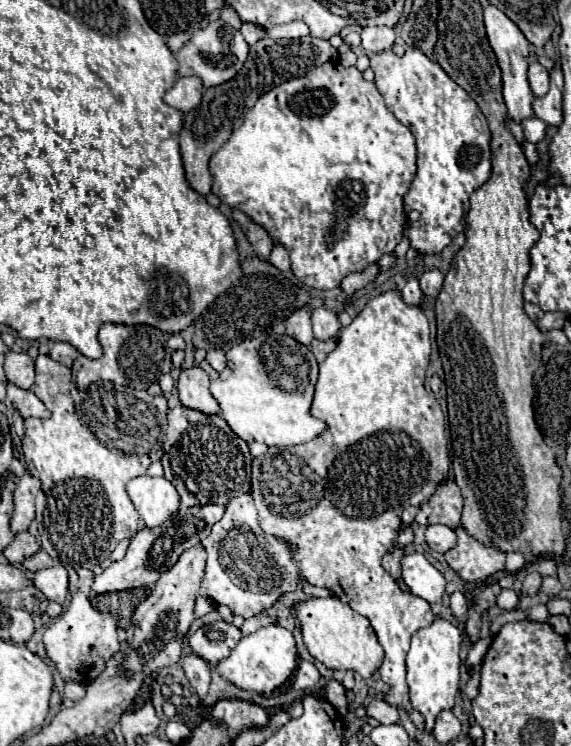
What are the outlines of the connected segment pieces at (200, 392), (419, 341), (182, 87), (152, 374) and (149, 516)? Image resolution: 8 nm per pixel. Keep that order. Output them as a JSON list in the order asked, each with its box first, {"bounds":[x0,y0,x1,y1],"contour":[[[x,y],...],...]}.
[{"bounds":[176,367,220,413],"contour":[[[202,367],[182,369],[180,379],[176,383],[182,405],[190,409],[198,409],[202,413],[220,413],[218,403],[208,391],[208,385],[210,385],[210,379]]]},{"bounds":[252,291,450,709],"contour":[[[386,291],[378,297],[374,297],[372,301],[366,303],[366,307],[358,313],[358,317],[340,331],[338,337],[338,345],[336,349],[320,363],[320,375],[318,375],[318,383],[316,383],[316,393],[314,393],[314,401],[310,407],[310,415],[316,419],[322,419],[326,423],[326,429],[312,441],[302,443],[302,445],[294,445],[294,447],[270,447],[264,455],[256,457],[252,461],[252,497],[254,497],[254,505],[258,509],[258,523],[260,529],[268,535],[278,537],[284,543],[292,543],[296,545],[294,551],[294,563],[300,569],[300,577],[316,587],[326,587],[332,591],[332,595],[336,595],[340,601],[348,603],[356,613],[364,615],[372,629],[376,631],[376,637],[384,649],[384,661],[378,669],[378,675],[382,681],[386,681],[392,689],[388,693],[388,701],[406,709],[406,653],[410,647],[410,637],[412,633],[416,633],[418,629],[422,629],[424,625],[430,625],[434,621],[432,609],[424,599],[418,599],[406,591],[400,589],[400,585],[394,581],[394,577],[382,567],[382,555],[394,545],[400,529],[402,529],[402,511],[406,507],[406,503],[426,503],[426,499],[436,491],[438,483],[446,479],[448,471],[450,471],[450,447],[448,447],[448,435],[446,435],[446,417],[440,409],[438,399],[434,397],[432,391],[428,391],[424,387],[424,375],[426,375],[426,367],[430,361],[430,329],[428,329],[428,319],[424,317],[424,313],[418,307],[406,307],[406,303],[402,303],[402,297],[398,291]]]},{"bounds":[164,77,204,113],"contour":[[[180,77],[176,79],[174,87],[164,95],[164,103],[182,113],[188,113],[194,107],[198,107],[202,93],[204,93],[204,87],[198,77]]]},{"bounds":[72,323,172,389],"contour":[[[106,323],[100,329],[100,345],[104,355],[100,359],[88,359],[80,355],[72,363],[72,381],[78,389],[86,389],[94,381],[114,381],[120,385],[142,387],[146,389],[162,373],[168,373],[172,367],[170,349],[166,345],[166,333],[152,325],[118,325]]]},{"bounds":[126,477,180,527],"contour":[[[136,477],[126,485],[126,491],[146,527],[162,525],[180,505],[178,491],[166,477]]]}]

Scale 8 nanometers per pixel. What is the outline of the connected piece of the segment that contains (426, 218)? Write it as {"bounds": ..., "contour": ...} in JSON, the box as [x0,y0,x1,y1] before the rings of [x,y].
{"bounds":[370,49,492,255],"contour":[[[406,49],[402,57],[396,57],[392,51],[382,51],[370,57],[370,69],[376,73],[376,89],[384,97],[386,107],[396,115],[396,119],[406,125],[418,149],[418,169],[416,177],[404,195],[404,213],[410,215],[416,211],[420,217],[416,221],[406,223],[404,237],[410,241],[410,247],[424,255],[442,253],[444,247],[452,243],[452,239],[464,231],[466,217],[470,209],[470,195],[480,185],[484,185],[492,171],[492,155],[490,155],[490,139],[492,133],[488,129],[488,121],[476,101],[452,79],[448,73],[434,61],[430,61],[420,49]]]}

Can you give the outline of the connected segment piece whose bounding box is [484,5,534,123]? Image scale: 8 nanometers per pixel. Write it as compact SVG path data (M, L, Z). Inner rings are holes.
M488 5L484 9L484 25L486 25L486 35L488 41L490 41L490 47L496 55L496 61L498 61L498 67L502 71L502 95L504 95L504 103L508 107L508 115L514 119L514 121L522 121L526 117L532 117L534 111L532 111L532 91L528 87L528 79L526 79L526 71L528 71L528 57L530 57L530 43L528 39L522 35L522 31L502 13L498 11L496 7Z

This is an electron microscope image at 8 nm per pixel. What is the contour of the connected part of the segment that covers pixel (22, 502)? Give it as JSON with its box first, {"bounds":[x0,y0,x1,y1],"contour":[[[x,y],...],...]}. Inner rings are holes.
{"bounds":[10,473,40,533],"contour":[[[30,473],[22,475],[16,479],[16,489],[14,489],[14,513],[10,519],[10,529],[12,533],[22,533],[28,529],[28,525],[34,519],[34,499],[36,493],[40,491],[40,481],[34,479]]]}

